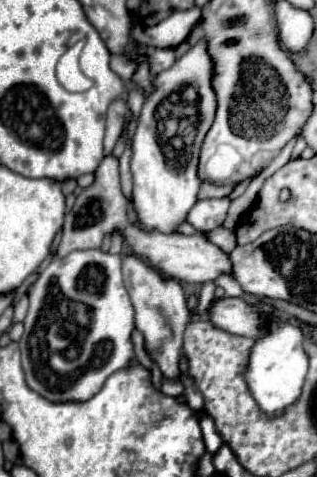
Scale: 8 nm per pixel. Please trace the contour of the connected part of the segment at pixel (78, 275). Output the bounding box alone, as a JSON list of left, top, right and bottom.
[19,249,135,403]

